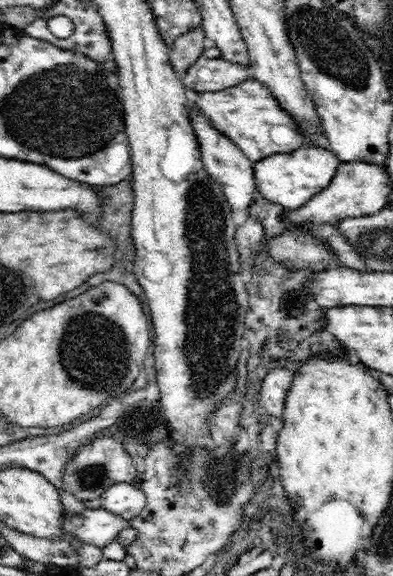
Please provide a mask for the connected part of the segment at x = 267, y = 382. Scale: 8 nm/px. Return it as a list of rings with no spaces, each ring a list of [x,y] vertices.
[[[276,368],[272,370],[263,381],[259,395],[259,402],[268,414],[277,419],[283,417],[284,402],[292,382],[294,374],[290,370]]]

